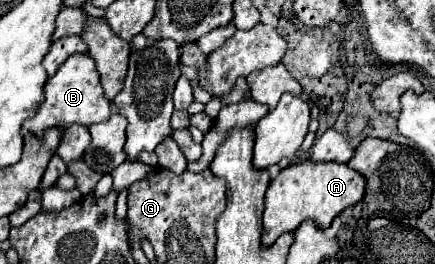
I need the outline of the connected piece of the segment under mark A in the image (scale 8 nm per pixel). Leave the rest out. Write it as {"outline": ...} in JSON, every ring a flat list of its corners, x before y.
{"outline":[[303,160,289,164,271,180,265,192,265,212,263,212,263,246,271,246,281,234,295,232,303,220,315,220,319,228,329,228,333,218,345,208,357,204,365,194,365,178,357,170,343,162,313,162]]}

